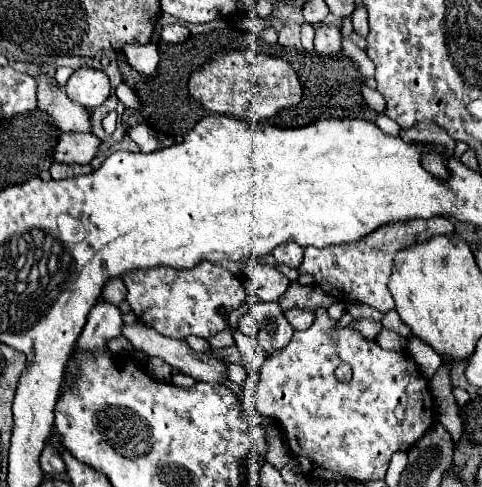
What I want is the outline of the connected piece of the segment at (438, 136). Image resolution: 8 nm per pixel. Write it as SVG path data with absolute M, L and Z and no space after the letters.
M419 122L413 128L401 130L399 136L403 140L409 140L409 142L437 142L437 144L443 144L449 154L455 148L455 140L443 128L439 128L437 124L429 124L429 122Z

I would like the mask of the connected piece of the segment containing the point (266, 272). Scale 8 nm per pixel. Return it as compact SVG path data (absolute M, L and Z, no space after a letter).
M249 262L241 276L245 292L255 294L261 300L279 300L279 296L289 286L289 280L277 270L277 266L259 262Z

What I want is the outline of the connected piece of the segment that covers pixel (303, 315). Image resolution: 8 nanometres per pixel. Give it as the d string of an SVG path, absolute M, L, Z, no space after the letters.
M293 308L293 310L287 310L285 316L287 316L289 324L291 324L295 330L303 330L303 328L307 328L309 324L313 324L313 320L315 320L315 310Z

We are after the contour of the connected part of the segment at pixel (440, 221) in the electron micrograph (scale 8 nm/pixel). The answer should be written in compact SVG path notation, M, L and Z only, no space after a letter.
M447 218L409 220L407 224L389 224L385 228L377 228L375 232L367 234L363 240L353 244L327 246L323 250L307 248L299 272L311 274L315 278L315 284L323 292L335 296L337 300L363 302L377 308L379 312L387 312L393 308L393 298L389 294L387 280L391 276L391 264L395 260L395 254L411 244L425 242L435 234L451 234L451 232L453 232L453 224Z

